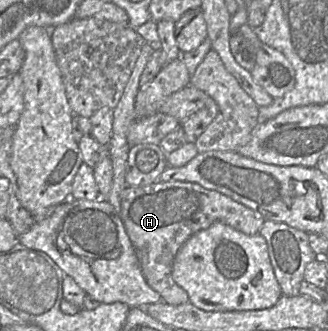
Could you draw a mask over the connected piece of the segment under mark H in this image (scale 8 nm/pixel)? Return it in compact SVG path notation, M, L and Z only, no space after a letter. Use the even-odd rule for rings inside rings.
M186 181L127 186L121 194L119 214L146 282L159 293L161 301L170 305L189 301L186 291L172 278L172 266L178 250L193 234L220 222L246 235L256 235L265 221L259 212L230 197Z

